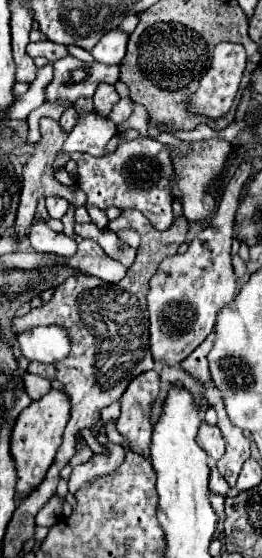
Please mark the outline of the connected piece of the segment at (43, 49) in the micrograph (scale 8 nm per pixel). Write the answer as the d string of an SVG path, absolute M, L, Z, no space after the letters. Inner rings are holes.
M45 40L45 42L29 42L27 54L33 56L33 58L35 58L35 56L45 56L49 62L55 62L55 60L67 56L69 50L67 50L67 46L61 46L61 44L57 44L57 42Z

